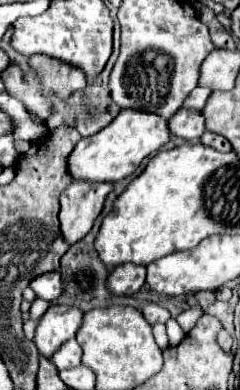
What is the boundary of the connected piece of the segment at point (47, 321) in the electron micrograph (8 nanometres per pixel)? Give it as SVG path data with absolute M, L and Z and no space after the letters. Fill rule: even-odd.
M50 306L46 314L40 318L34 344L44 358L52 358L52 354L70 338L76 336L82 324L82 312L70 306Z

